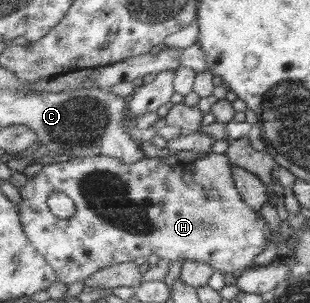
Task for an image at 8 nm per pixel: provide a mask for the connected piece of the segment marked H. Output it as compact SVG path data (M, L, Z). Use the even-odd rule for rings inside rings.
M225 153L199 155L199 157L191 163L176 162L171 165L164 162L164 160L165 157L145 157L143 160L135 162L135 164L127 164L119 158L99 155L74 157L68 161L56 163L46 160L43 170L41 170L35 178L28 179L27 184L19 190L22 198L22 202L19 205L19 212L22 214L23 229L25 229L25 233L27 233L27 236L31 239L31 243L35 245L35 248L38 248L38 251L43 253L43 256L46 256L47 262L54 268L60 281L67 284L81 282L81 280L84 281L86 278L89 278L89 276L94 275L95 272L101 271L102 268L107 268L113 264L133 261L135 258L139 258L139 256L143 256L147 259L151 254L155 254L158 258L165 258L169 261L180 260L181 262L181 260L196 260L206 262L212 272L219 270L224 274L231 274L231 276L237 278L241 272L245 271L247 268L251 268L253 265L253 258L265 250L267 240L273 242L276 246L274 240L276 232L271 232L267 223L264 222L258 214L253 213L238 196L237 188L234 186L231 164L227 156L225 156ZM53 191L64 192L65 195L73 200L76 207L76 213L73 217L61 220L61 218L57 218L57 216L49 210L47 200L49 200L49 196L51 196L51 192Z

